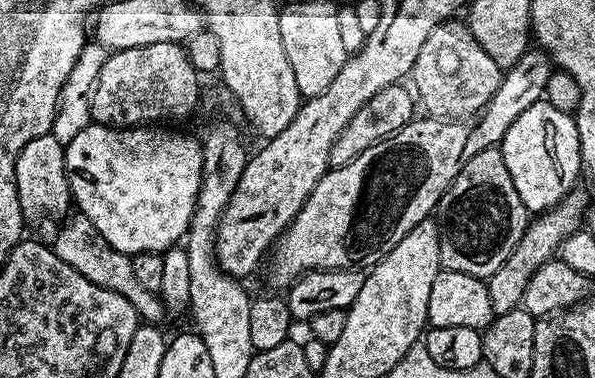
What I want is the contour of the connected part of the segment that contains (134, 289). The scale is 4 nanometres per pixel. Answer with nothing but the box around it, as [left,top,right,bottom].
[52,214,164,321]

